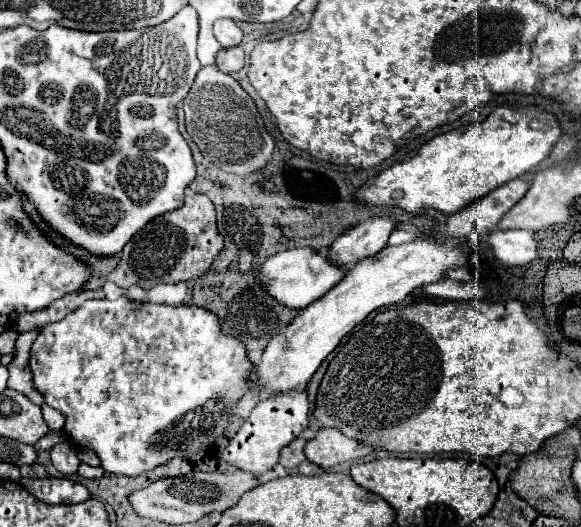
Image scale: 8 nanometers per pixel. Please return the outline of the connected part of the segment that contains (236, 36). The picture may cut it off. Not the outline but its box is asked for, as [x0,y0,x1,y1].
[213,18,243,48]

